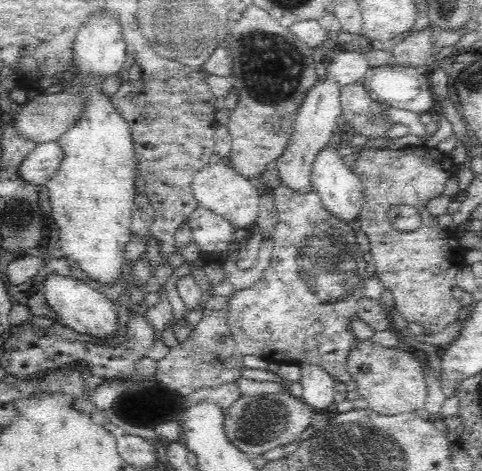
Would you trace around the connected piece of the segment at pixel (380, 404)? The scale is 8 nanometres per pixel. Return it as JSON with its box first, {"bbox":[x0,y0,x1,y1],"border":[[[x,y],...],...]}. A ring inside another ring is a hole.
{"bbox":[346,338,428,416],"border":[[[370,338],[356,342],[346,358],[346,364],[351,379],[357,382],[362,398],[374,412],[382,416],[396,416],[396,414],[415,413],[416,410],[424,408],[428,398],[428,386],[421,363],[414,356],[413,349],[408,351],[379,349]],[[364,364],[370,364],[369,373],[360,373],[360,366]]]}

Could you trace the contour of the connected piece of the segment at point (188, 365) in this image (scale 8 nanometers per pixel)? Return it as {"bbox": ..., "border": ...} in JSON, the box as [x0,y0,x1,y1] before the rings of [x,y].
{"bbox":[156,295,244,394],"border":[[[213,295],[209,299],[203,312],[203,317],[192,337],[184,344],[170,348],[166,358],[157,362],[156,378],[166,386],[180,394],[190,394],[195,390],[216,386],[224,383],[236,382],[240,378],[244,356],[238,351],[233,341],[228,324],[228,300],[222,295]]]}

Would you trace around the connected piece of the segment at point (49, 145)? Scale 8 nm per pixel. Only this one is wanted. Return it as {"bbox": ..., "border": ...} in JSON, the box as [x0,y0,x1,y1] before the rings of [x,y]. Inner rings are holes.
{"bbox":[18,142,63,190],"border":[[[46,142],[32,150],[18,167],[18,176],[24,183],[39,190],[56,176],[63,152],[56,142]]]}

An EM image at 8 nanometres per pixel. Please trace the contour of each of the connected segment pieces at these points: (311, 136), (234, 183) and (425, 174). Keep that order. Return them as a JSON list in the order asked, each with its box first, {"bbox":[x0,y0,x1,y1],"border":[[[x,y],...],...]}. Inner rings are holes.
[{"bbox":[274,77,341,191],"border":[[[320,77],[313,90],[310,90],[304,105],[297,114],[297,122],[293,130],[288,149],[278,158],[274,165],[280,171],[282,184],[298,191],[307,191],[311,188],[311,170],[314,157],[322,148],[328,147],[332,136],[339,129],[338,122],[341,115],[341,91],[332,79]]]},{"bbox":[192,162,260,231],"border":[[[221,162],[217,165],[208,164],[202,168],[192,184],[192,193],[200,207],[210,210],[212,213],[225,218],[233,225],[235,230],[248,231],[250,226],[257,224],[260,207],[260,193],[255,183],[246,180],[244,176],[236,172],[229,165]]]},{"bbox":[352,146,465,334],"border":[[[426,146],[407,147],[395,150],[370,150],[362,153],[352,169],[361,180],[363,188],[363,208],[359,214],[361,230],[363,230],[371,244],[369,256],[375,262],[375,272],[384,288],[389,289],[394,297],[396,307],[407,321],[420,324],[425,334],[438,334],[448,324],[456,321],[461,308],[454,297],[457,274],[465,267],[464,251],[458,236],[440,227],[436,216],[432,216],[426,208],[430,200],[444,192],[446,182],[455,174],[455,163],[450,155],[446,155],[437,148]],[[407,205],[416,208],[422,216],[422,226],[414,232],[398,232],[388,219],[390,208]]]}]

